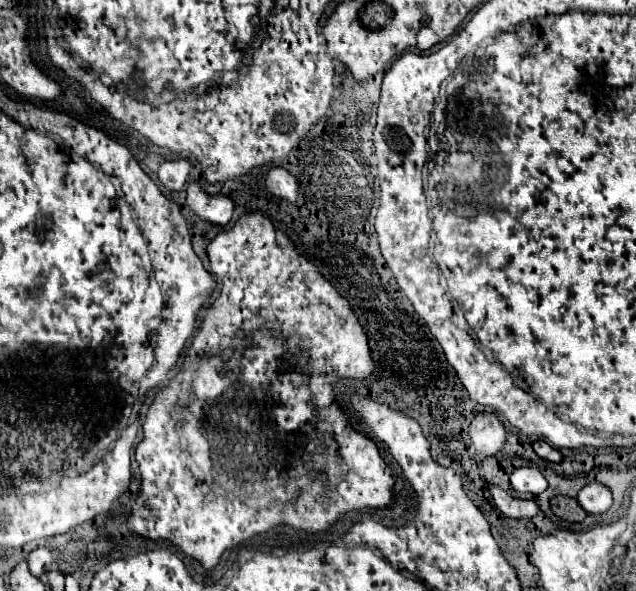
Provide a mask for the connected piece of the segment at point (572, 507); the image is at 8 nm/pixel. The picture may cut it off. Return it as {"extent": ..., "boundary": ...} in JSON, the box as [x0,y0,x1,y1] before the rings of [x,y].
{"extent":[550,496,586,522],"boundary":[[[554,496],[550,500],[550,506],[552,506],[554,514],[560,516],[562,520],[582,522],[586,518],[586,512],[584,512],[584,508],[580,508],[580,504],[578,504],[576,498],[570,498],[570,496]]]}

